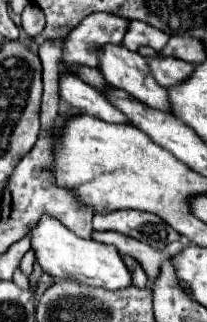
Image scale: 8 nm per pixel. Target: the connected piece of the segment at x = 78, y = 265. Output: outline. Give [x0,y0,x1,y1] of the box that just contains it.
[27,216,133,290]

